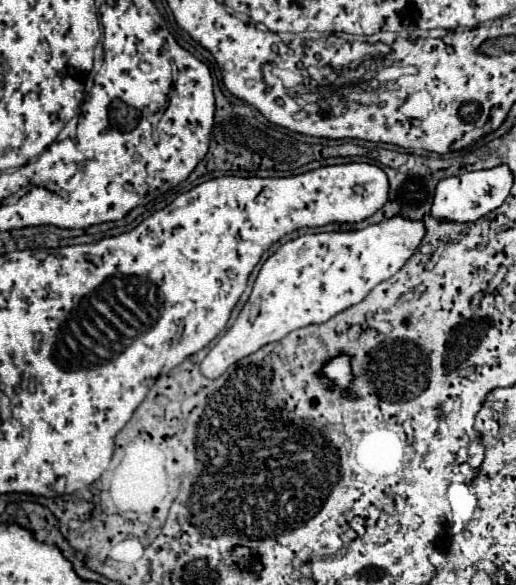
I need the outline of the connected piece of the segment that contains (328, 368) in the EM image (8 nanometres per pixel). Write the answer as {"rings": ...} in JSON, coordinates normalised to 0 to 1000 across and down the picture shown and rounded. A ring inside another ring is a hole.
{"rings":[[[657,607],[649,614],[641,614],[630,627],[626,627],[626,641],[634,641],[649,662],[657,662],[669,675],[680,662],[680,614],[672,607]]]}

